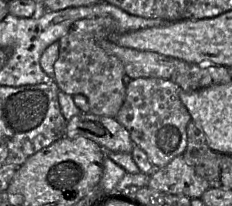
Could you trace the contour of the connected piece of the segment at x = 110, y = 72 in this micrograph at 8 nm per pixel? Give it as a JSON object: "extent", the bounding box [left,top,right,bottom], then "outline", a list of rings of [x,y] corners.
{"extent":[53,16,126,118],"outline":[[[110,16],[84,18],[74,22],[58,41],[59,55],[54,63],[53,81],[66,94],[84,95],[89,104],[89,113],[115,118],[124,102],[126,86],[123,81],[123,64],[100,47],[100,41],[111,35],[115,35],[115,21]]]}

